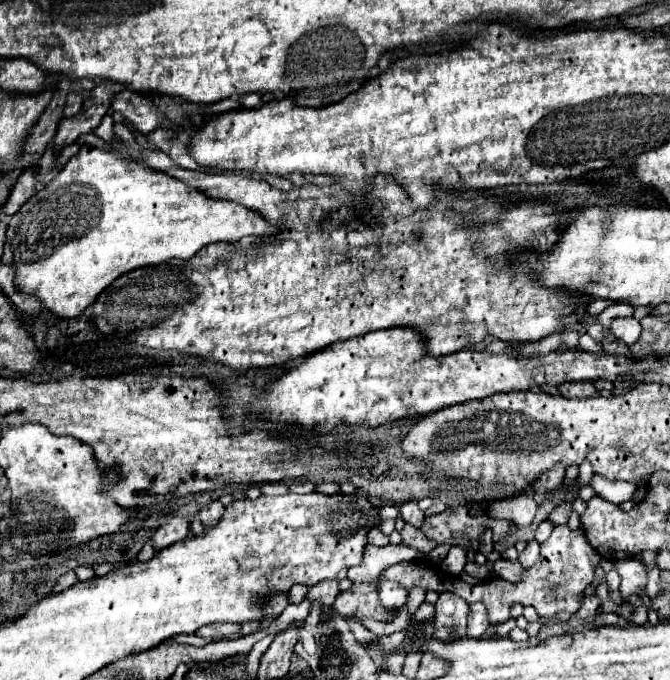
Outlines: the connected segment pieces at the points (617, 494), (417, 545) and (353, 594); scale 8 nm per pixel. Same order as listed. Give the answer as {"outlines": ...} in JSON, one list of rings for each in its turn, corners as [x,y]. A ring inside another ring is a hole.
{"outlines":[[[[594,475],[592,481],[590,481],[590,487],[594,489],[594,493],[610,503],[624,503],[624,501],[630,501],[632,495],[634,495],[634,489],[636,485],[634,483],[624,483],[624,481],[608,481],[600,475]]],[[[404,525],[404,529],[400,531],[400,535],[402,535],[402,545],[414,547],[414,549],[418,549],[422,553],[430,553],[436,547],[436,543],[430,541],[430,539],[426,539],[424,533],[418,527],[414,527],[414,525]]],[[[354,583],[348,591],[338,593],[332,605],[334,611],[346,617],[356,617],[356,619],[370,617],[374,621],[390,621],[394,615],[380,605],[376,587],[378,583],[366,583],[366,585]]]]}

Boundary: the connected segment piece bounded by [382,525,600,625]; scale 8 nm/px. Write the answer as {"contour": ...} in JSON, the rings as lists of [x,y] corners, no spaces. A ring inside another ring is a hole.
{"contour":[[[556,525],[550,539],[540,545],[540,559],[530,569],[524,571],[524,577],[520,583],[510,583],[504,579],[486,579],[484,583],[468,585],[458,577],[448,577],[444,573],[436,573],[432,567],[428,567],[426,563],[418,563],[418,561],[406,561],[406,563],[392,565],[382,573],[382,579],[398,581],[404,589],[412,589],[418,585],[424,589],[434,589],[438,593],[454,591],[466,603],[482,601],[488,609],[490,623],[494,623],[494,625],[508,621],[508,613],[514,603],[522,603],[524,607],[526,605],[534,607],[540,617],[556,617],[556,619],[568,621],[570,615],[574,615],[580,609],[582,591],[594,579],[598,561],[600,561],[600,555],[586,541],[582,529],[572,531],[568,525]]]}

